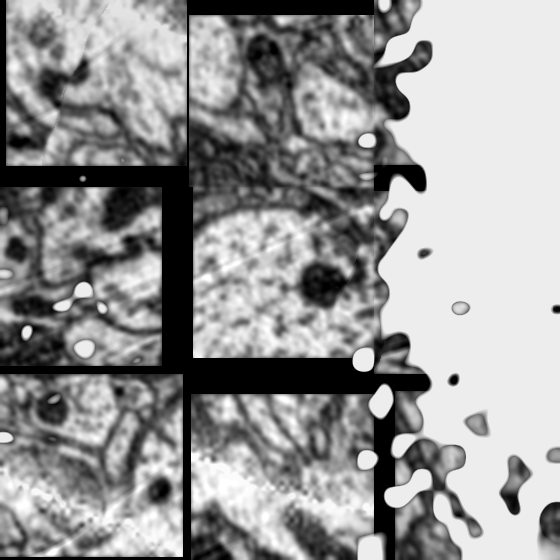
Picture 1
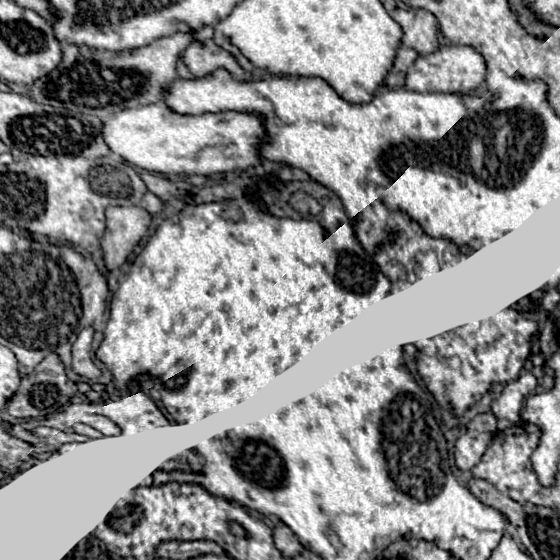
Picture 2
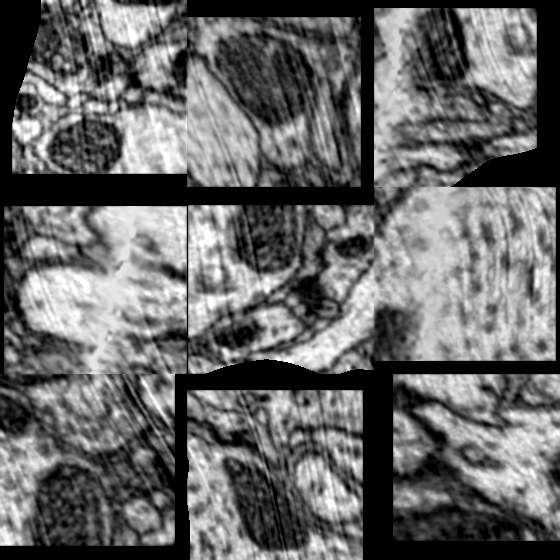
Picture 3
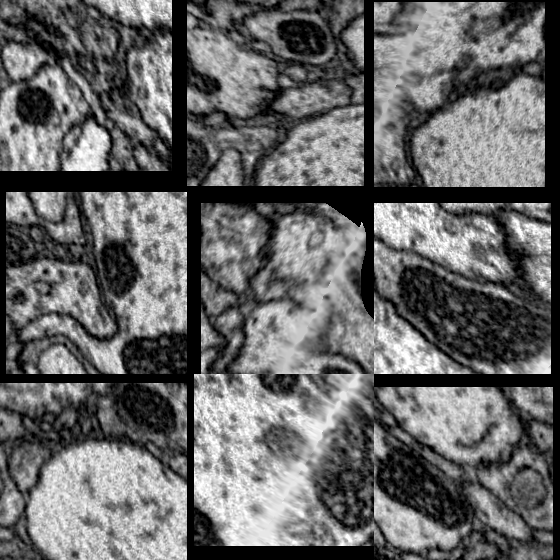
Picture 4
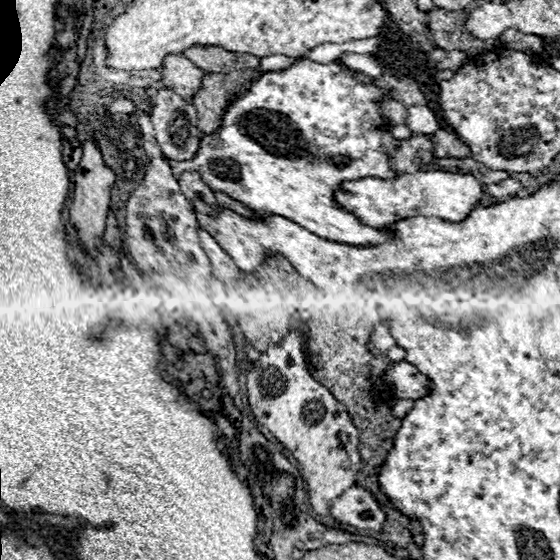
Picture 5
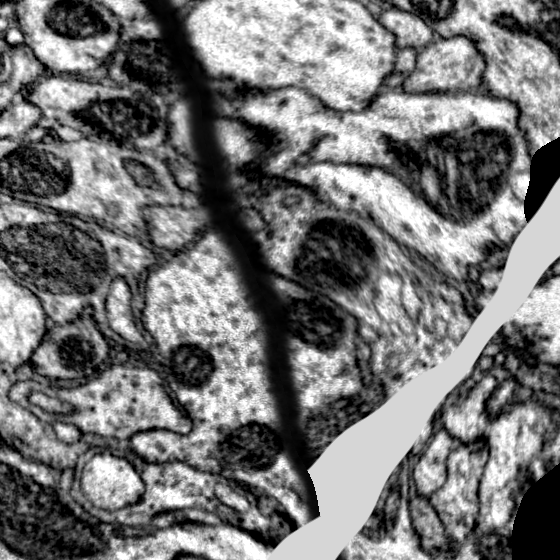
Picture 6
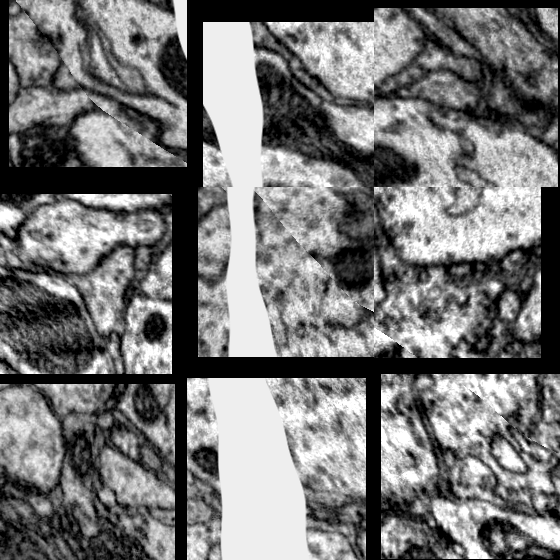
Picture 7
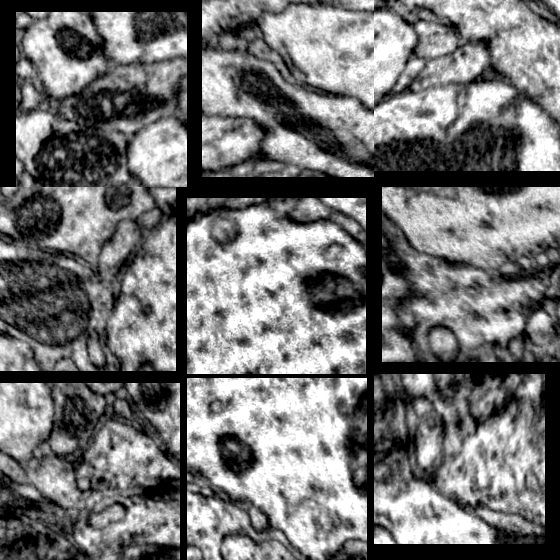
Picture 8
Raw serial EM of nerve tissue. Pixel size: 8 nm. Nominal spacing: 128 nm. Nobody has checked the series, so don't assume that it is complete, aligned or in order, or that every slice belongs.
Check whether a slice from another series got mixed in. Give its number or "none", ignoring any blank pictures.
5

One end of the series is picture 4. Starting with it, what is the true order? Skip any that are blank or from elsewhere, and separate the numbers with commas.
4, 3, 6, 2, 8, 1, 7

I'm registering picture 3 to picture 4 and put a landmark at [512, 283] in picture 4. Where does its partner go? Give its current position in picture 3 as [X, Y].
[484, 485]

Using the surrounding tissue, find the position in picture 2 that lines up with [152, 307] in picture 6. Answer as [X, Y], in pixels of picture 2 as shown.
[110, 340]

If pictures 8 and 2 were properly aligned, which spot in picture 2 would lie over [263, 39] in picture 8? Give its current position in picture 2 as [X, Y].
[212, 39]

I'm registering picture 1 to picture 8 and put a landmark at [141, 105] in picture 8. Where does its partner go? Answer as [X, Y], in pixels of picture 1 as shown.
[86, 304]

